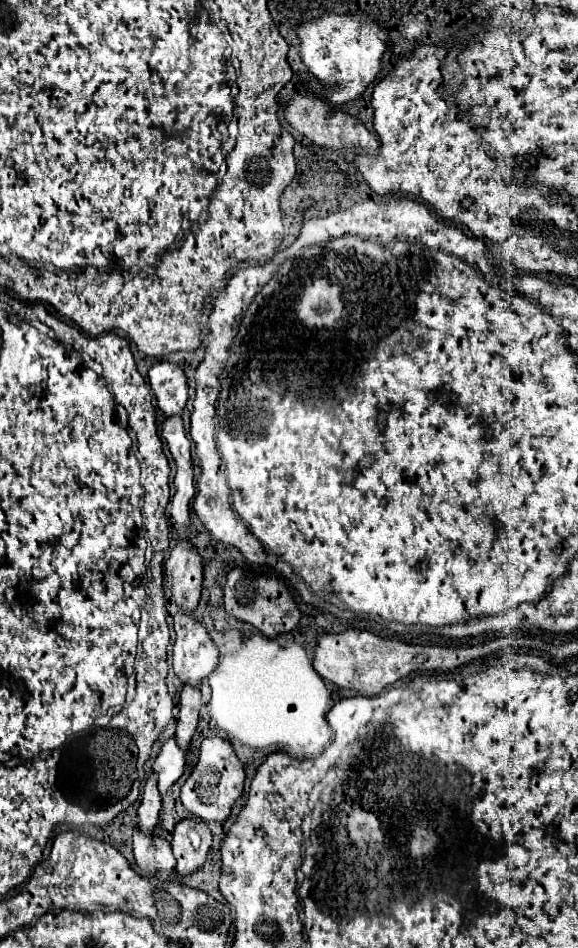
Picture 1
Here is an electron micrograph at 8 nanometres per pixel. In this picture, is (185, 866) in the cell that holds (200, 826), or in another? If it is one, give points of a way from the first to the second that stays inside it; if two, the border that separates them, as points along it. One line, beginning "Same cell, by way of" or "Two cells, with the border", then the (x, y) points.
Same cell, by way of (205, 842), (196, 859)

